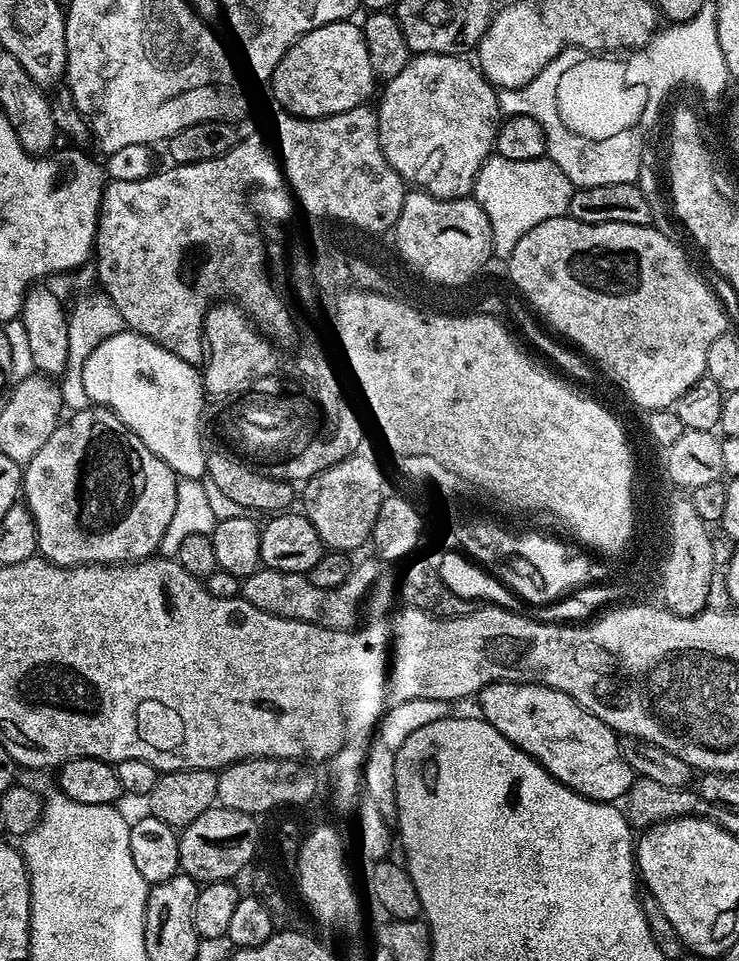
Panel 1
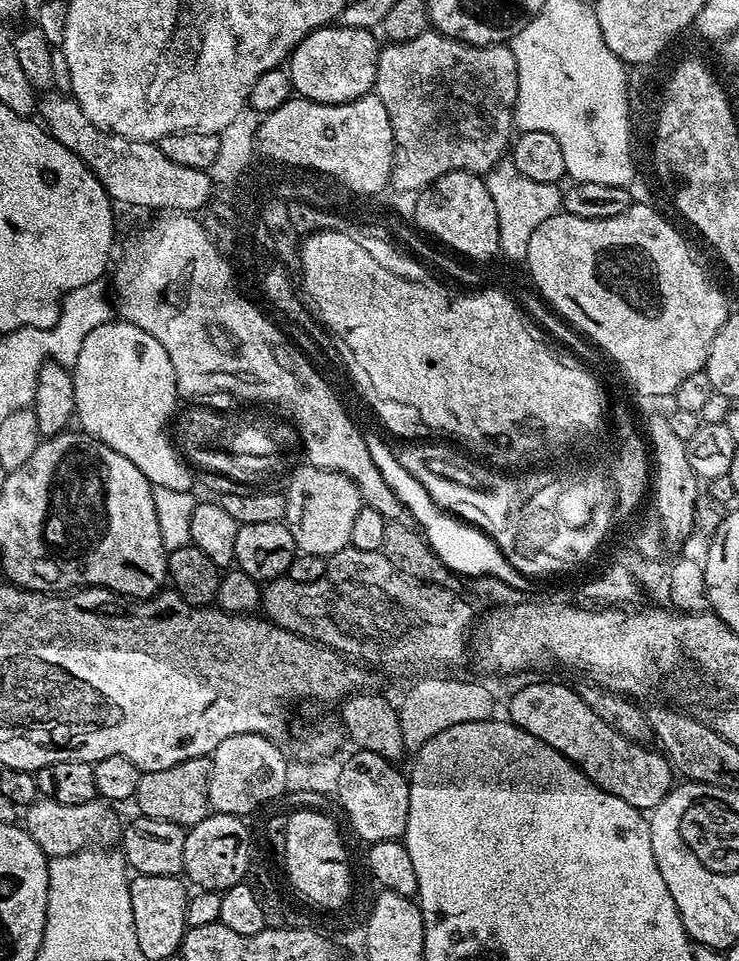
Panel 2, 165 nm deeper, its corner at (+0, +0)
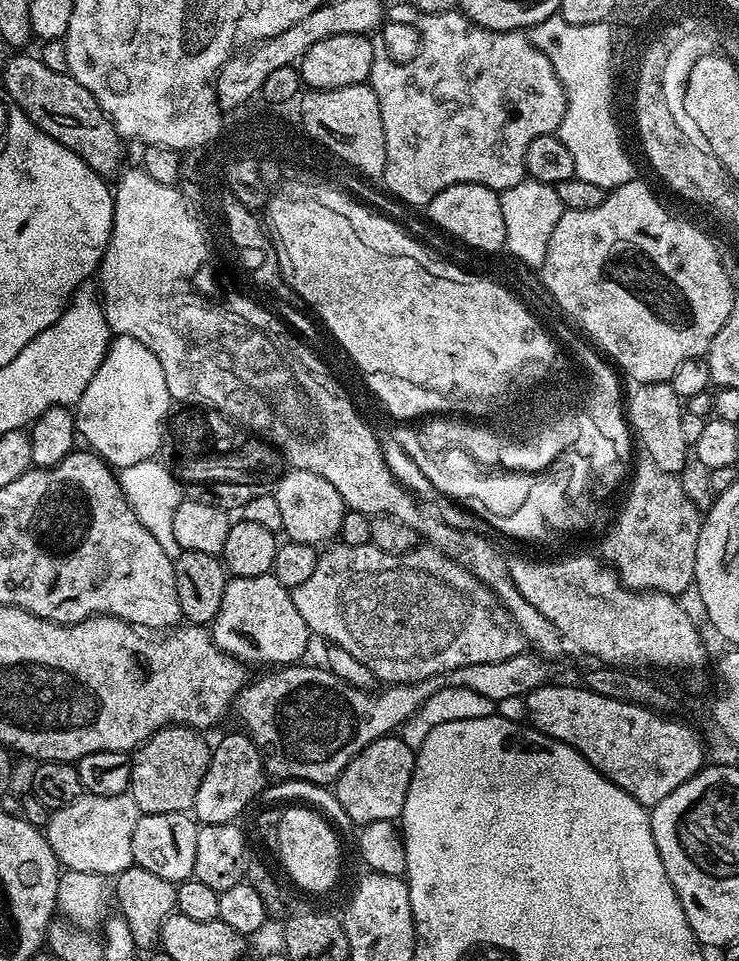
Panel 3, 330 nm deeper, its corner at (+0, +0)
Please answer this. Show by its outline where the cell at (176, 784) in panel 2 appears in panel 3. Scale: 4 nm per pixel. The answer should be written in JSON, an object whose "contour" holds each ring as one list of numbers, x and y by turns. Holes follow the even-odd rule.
{"contour":[[169,726,159,728,149,740,135,749,128,792,143,815,191,813,196,806,198,786,206,778,213,745,203,740,194,728]]}

